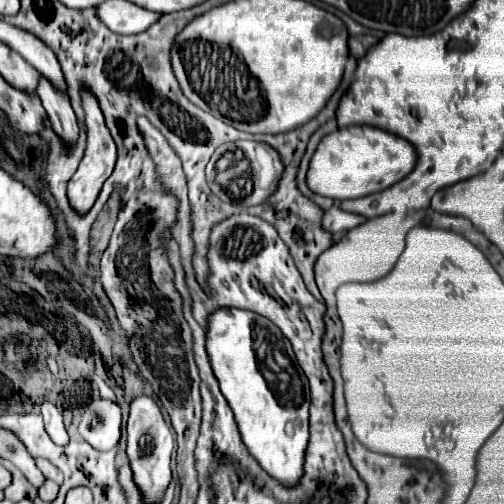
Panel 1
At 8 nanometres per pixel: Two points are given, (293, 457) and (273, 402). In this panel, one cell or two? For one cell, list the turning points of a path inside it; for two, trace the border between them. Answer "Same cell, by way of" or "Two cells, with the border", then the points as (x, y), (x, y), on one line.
Same cell, by way of (283, 440)

